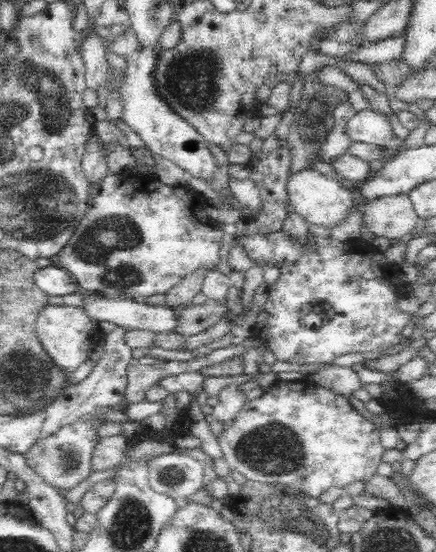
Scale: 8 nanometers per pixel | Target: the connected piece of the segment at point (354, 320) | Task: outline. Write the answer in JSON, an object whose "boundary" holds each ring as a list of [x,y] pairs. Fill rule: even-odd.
{"boundary":[[[281,230],[277,231],[277,233],[269,232],[267,234],[258,232],[257,235],[239,237],[239,239],[247,245],[247,253],[249,253],[253,259],[257,259],[257,261],[277,261],[277,265],[281,265],[281,277],[279,277],[279,281],[274,282],[268,287],[266,302],[258,311],[256,324],[254,325],[255,334],[262,340],[262,343],[266,345],[267,349],[273,351],[277,360],[290,361],[291,363],[297,363],[299,365],[303,363],[329,363],[336,357],[347,355],[347,353],[380,353],[384,352],[388,347],[393,347],[393,345],[397,345],[397,343],[402,343],[404,338],[401,335],[401,331],[409,325],[409,321],[413,319],[414,313],[399,308],[399,303],[397,301],[408,294],[405,291],[401,279],[397,278],[402,269],[397,264],[389,263],[387,257],[385,257],[381,251],[375,249],[375,259],[359,259],[359,253],[347,253],[347,251],[349,251],[349,245],[347,245],[347,243],[339,243],[339,241],[333,241],[333,238],[329,237],[329,239],[319,239],[319,241],[315,243],[313,251],[307,253],[307,251],[303,251],[301,243],[287,239],[287,237],[281,233]],[[310,312],[315,312],[321,317],[321,326],[311,328],[306,327],[301,323],[303,315],[309,314]]]}

